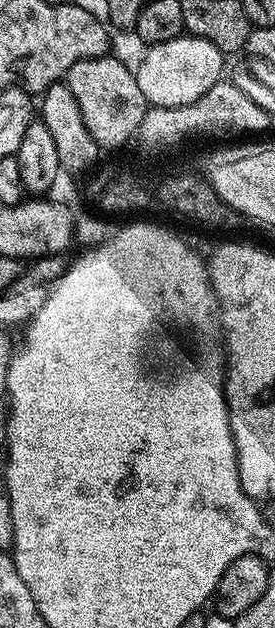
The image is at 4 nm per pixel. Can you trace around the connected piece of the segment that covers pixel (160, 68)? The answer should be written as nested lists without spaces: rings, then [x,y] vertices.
[[[184,35],[165,43],[152,45],[134,70],[137,87],[148,106],[181,107],[196,102],[209,88],[222,80],[225,55],[207,39]]]

